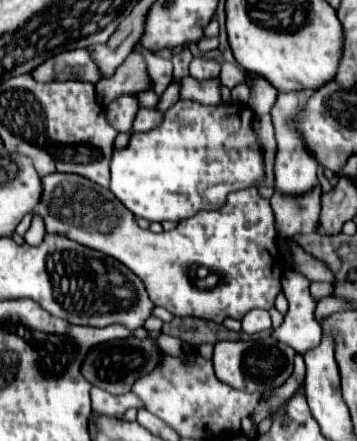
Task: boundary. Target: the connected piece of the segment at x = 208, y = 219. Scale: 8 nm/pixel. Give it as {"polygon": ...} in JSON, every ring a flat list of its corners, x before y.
{"polygon":[[51,173,53,181,45,181,45,191,39,203,39,215,45,221,47,233,61,233,81,245,89,245,99,249,113,259,127,265,137,277,141,277,151,301,159,307,165,307,173,315,195,315,203,319,211,319,215,323,223,323,227,317,241,319,251,309,271,309,277,295,281,293,281,277,285,269,283,253,277,247,277,233,273,223,273,211,269,199,263,199,257,189,241,189,229,193,227,203,217,211,199,211,197,215,179,221,173,231,145,231,137,225,135,215,115,199,115,195,95,185,93,181,73,175,73,173]]}

